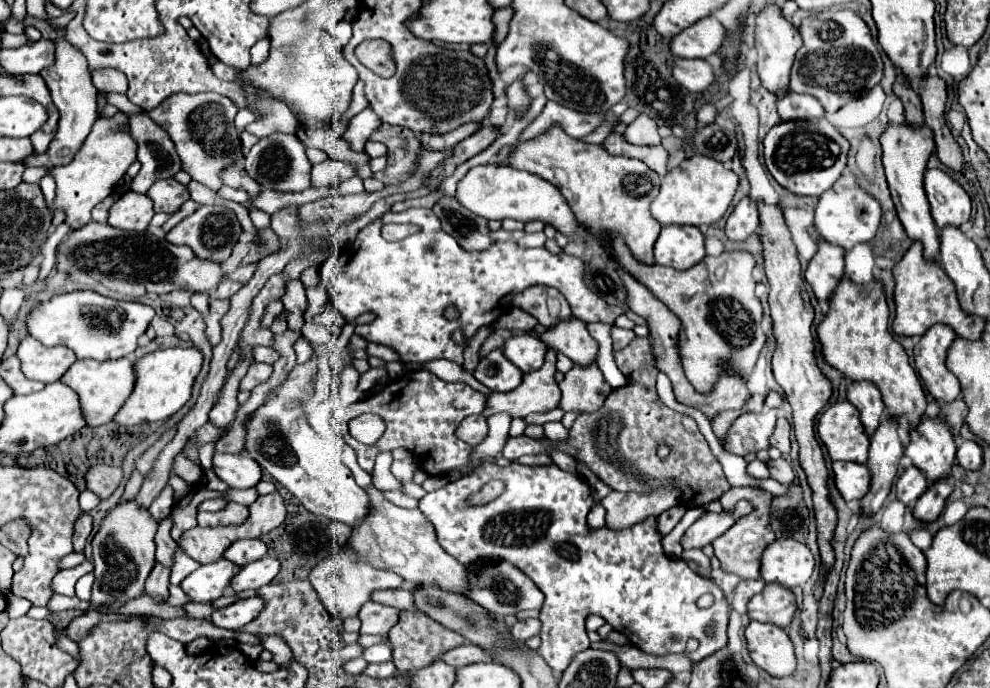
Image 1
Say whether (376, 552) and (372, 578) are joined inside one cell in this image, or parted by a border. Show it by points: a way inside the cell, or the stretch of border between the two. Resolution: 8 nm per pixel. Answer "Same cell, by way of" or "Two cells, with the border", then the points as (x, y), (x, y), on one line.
Two cells, with the border (350, 542), (361, 558), (368, 560), (375, 568), (386, 568), (401, 575), (407, 581), (407, 587)

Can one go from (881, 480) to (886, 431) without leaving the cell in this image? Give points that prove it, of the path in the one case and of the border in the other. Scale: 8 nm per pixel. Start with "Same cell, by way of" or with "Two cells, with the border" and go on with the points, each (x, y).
Same cell, by way of (881, 453)

